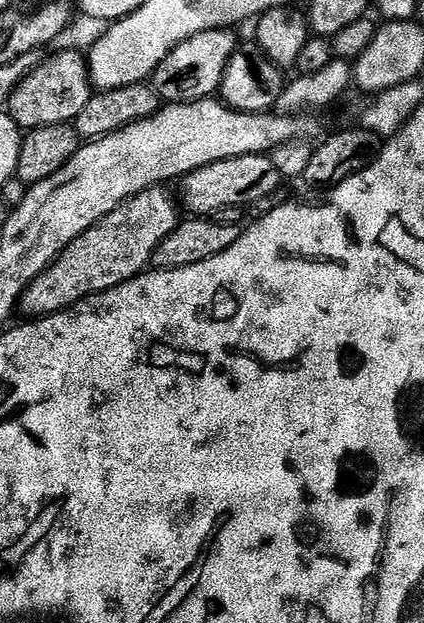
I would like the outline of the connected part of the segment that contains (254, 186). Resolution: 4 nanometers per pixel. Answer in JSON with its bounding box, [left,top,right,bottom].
[182,154,282,217]

